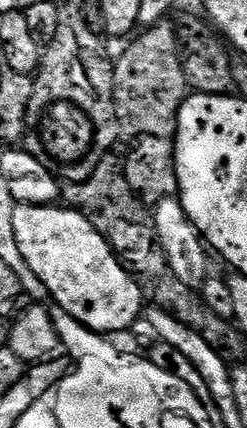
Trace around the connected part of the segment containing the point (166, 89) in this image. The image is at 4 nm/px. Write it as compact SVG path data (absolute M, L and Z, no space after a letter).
M172 19L160 20L150 25L138 40L130 39L121 57L116 57L113 65L113 97L117 107L117 119L140 136L154 136L172 141L177 134L177 119L185 101L190 95L189 79L185 77L185 67L181 61L181 47L177 41L177 29Z

